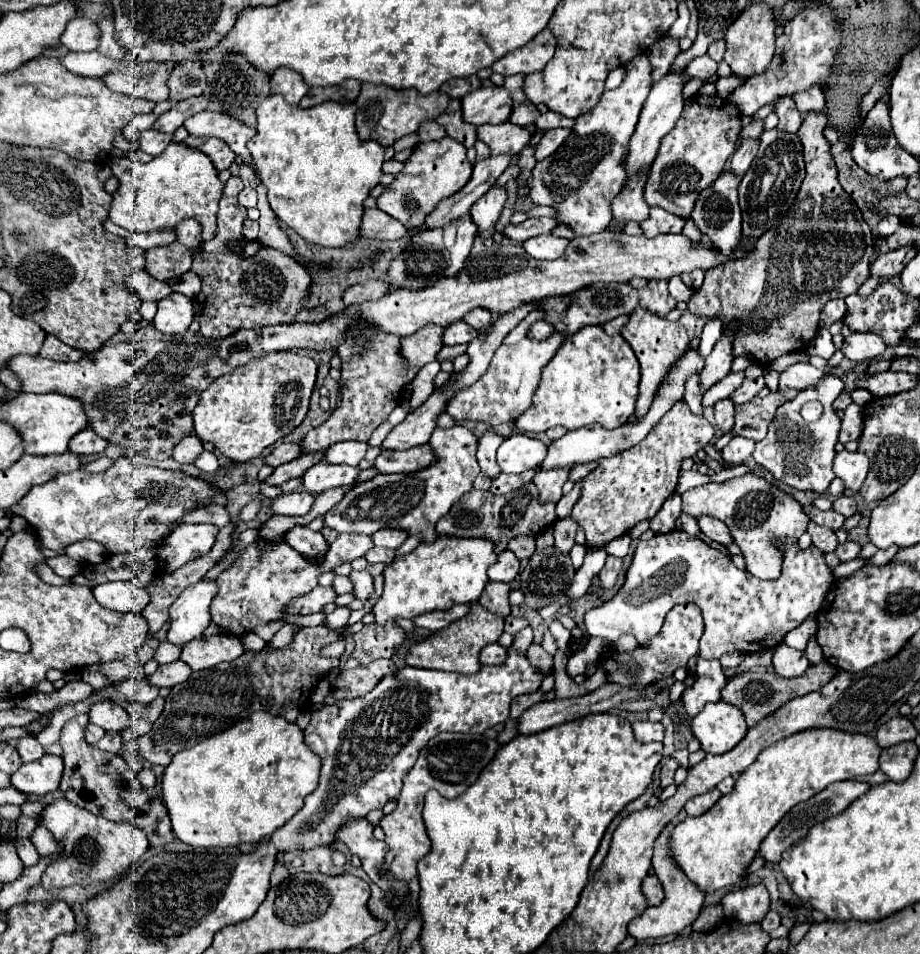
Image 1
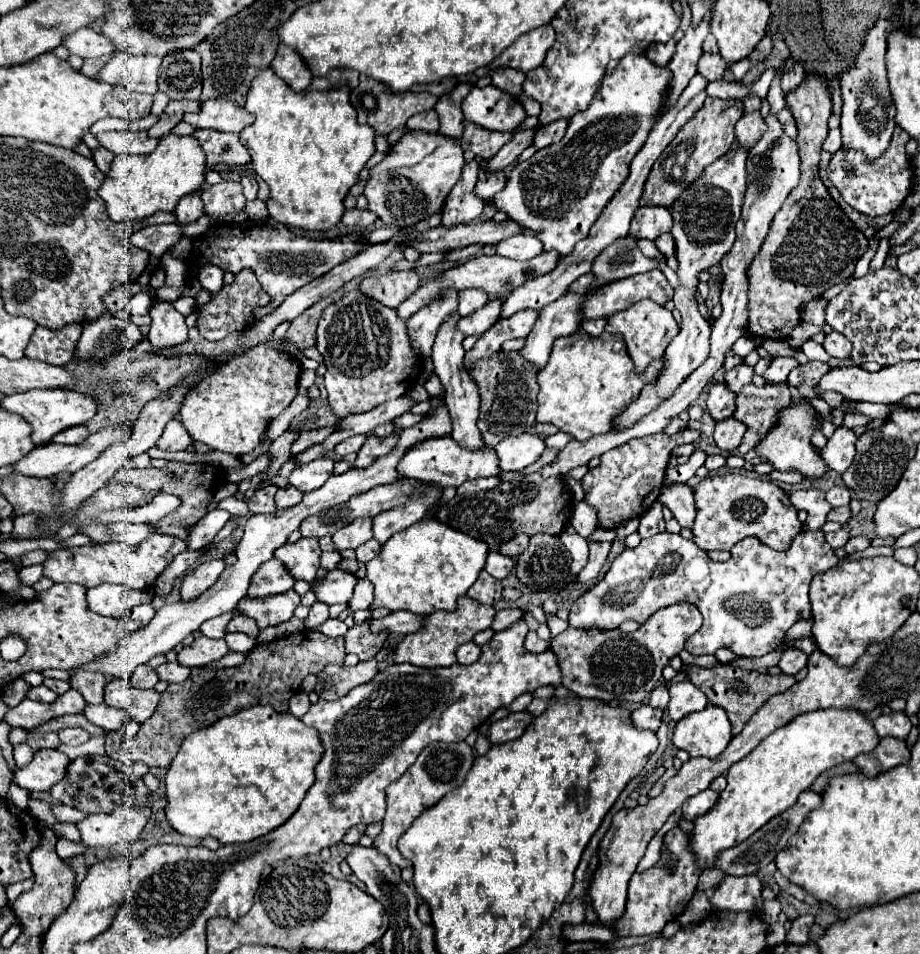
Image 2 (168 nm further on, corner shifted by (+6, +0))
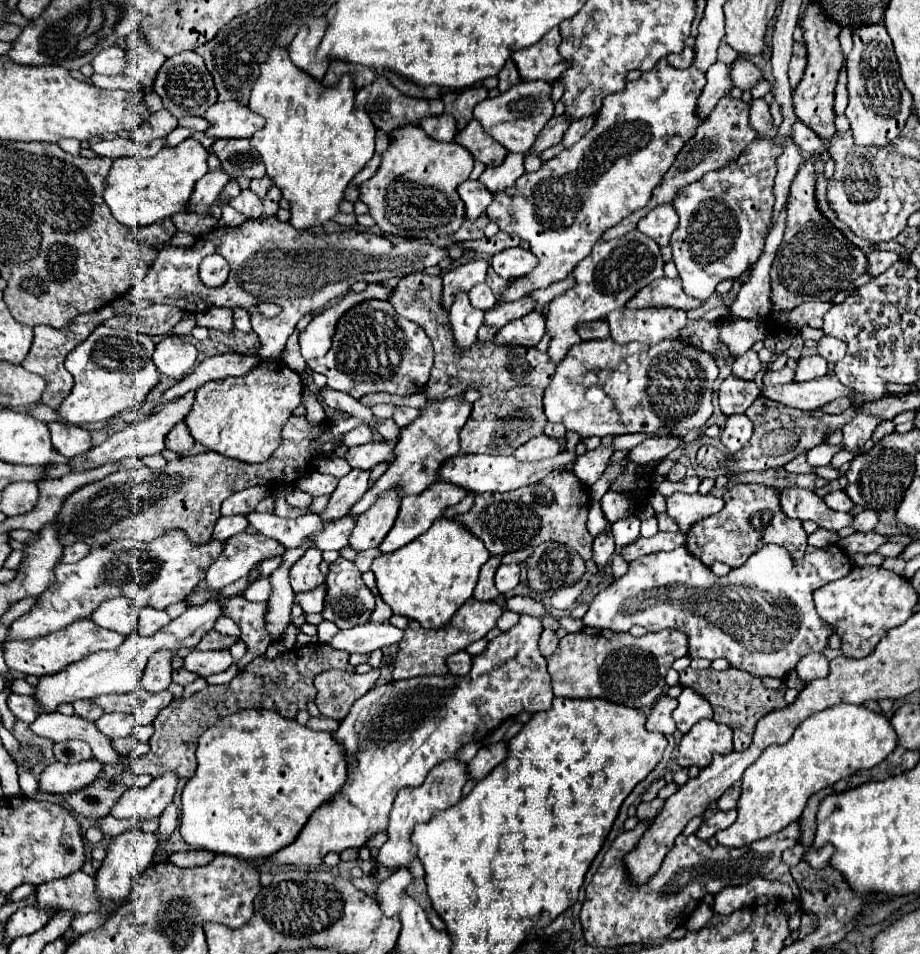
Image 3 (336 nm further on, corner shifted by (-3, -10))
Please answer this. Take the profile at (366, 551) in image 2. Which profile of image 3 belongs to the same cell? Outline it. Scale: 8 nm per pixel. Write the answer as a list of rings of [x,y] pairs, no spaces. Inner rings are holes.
[[[369,549],[369,551],[361,551],[361,553],[357,553],[357,557],[355,557],[355,565],[357,565],[357,569],[359,569],[359,571],[369,571],[373,559],[379,557],[379,555],[381,555],[379,549]]]

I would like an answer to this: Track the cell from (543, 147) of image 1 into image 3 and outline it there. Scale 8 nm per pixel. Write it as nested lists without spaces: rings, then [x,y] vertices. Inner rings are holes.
[[[585,117],[585,119],[579,119],[579,121],[573,121],[571,125],[569,125],[569,129],[565,131],[565,135],[563,135],[563,147],[571,147],[571,145],[575,145],[591,127],[595,125],[595,117]]]

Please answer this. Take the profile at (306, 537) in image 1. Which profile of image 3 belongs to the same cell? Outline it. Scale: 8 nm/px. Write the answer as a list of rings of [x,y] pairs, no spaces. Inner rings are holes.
[[[307,549],[305,555],[291,567],[289,579],[291,579],[291,587],[295,593],[311,591],[313,587],[323,583],[319,563],[321,563],[321,551]]]

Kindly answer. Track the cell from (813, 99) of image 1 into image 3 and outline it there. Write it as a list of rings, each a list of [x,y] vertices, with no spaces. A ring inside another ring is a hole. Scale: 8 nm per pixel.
[[[793,45],[793,59],[789,63],[789,79],[791,79],[791,87],[795,89],[805,73],[805,67],[807,67],[807,53],[805,53],[805,47],[803,45]]]

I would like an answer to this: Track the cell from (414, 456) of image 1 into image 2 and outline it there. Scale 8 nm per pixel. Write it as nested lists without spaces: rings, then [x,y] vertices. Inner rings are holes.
[[[440,437],[440,439],[426,439],[420,445],[412,447],[400,461],[398,471],[404,477],[410,479],[420,479],[420,481],[432,481],[440,485],[442,489],[446,487],[458,487],[464,481],[478,479],[478,477],[500,477],[502,469],[496,457],[496,451],[490,449],[464,449],[452,441],[452,437]]]

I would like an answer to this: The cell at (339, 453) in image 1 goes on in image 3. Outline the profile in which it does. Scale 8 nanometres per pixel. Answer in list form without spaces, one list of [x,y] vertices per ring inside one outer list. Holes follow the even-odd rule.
[[[372,441],[354,446],[347,451],[345,459],[352,469],[371,470],[379,461],[393,461],[393,445],[387,441]]]

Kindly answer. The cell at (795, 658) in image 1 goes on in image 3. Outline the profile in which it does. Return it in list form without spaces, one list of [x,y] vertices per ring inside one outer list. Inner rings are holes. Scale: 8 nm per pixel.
[[[809,653],[797,663],[795,671],[803,683],[809,683],[829,673],[829,661],[823,657],[823,653]]]

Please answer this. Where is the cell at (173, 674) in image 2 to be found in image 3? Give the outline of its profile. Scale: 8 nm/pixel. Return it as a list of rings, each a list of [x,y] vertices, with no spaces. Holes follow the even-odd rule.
[[[175,669],[173,671],[173,683],[179,683],[179,685],[189,685],[189,683],[193,683],[197,679],[197,673],[189,673],[189,671],[185,671],[185,669]]]

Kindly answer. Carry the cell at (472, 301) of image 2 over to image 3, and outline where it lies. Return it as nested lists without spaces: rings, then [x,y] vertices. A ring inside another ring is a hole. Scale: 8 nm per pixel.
[[[481,283],[481,285],[473,287],[473,291],[469,291],[467,295],[469,295],[471,305],[473,305],[473,307],[477,307],[477,309],[481,309],[481,311],[487,311],[489,307],[493,307],[493,305],[497,303],[497,299],[495,299],[493,291],[491,291],[485,283]]]

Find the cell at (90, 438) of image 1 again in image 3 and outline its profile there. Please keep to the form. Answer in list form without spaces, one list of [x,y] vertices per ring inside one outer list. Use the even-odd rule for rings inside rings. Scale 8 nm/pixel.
[[[47,423],[47,425],[51,431],[53,447],[65,457],[81,455],[93,447],[91,433],[83,427],[69,427],[65,423]]]

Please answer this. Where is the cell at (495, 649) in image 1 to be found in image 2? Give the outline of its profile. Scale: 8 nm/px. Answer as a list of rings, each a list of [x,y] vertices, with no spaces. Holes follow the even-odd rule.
[[[468,641],[468,643],[460,645],[460,649],[456,649],[456,659],[462,665],[470,665],[470,663],[474,663],[474,661],[480,659],[480,653],[482,653],[480,647],[474,641]]]

